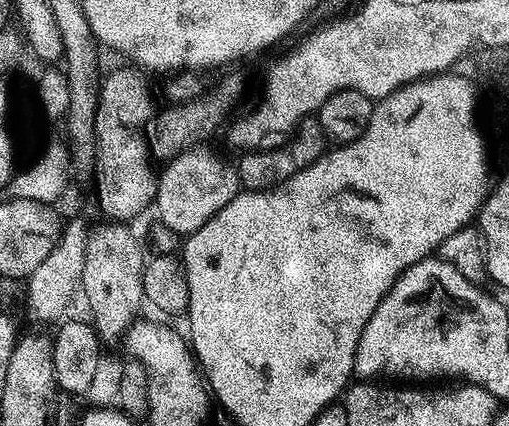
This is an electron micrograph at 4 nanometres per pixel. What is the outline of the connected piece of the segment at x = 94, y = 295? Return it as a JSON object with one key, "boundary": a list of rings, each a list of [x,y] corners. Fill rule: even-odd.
{"boundary":[[[107,222],[98,228],[90,227],[85,238],[85,261],[81,271],[80,291],[85,292],[89,303],[88,315],[102,341],[109,342],[128,332],[138,319],[140,308],[145,304],[143,294],[143,270],[146,253],[141,253],[141,244],[133,232],[128,232],[121,222]],[[93,315],[93,316],[92,316]]]}

